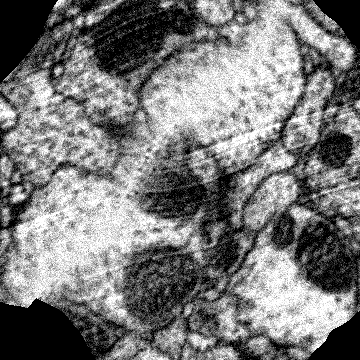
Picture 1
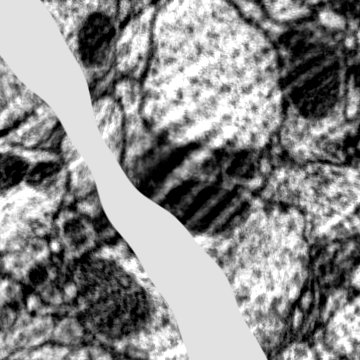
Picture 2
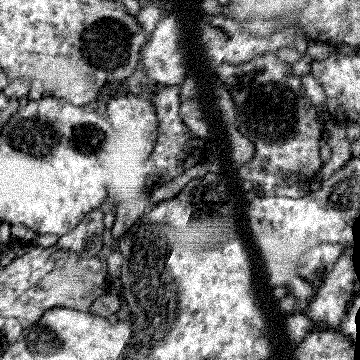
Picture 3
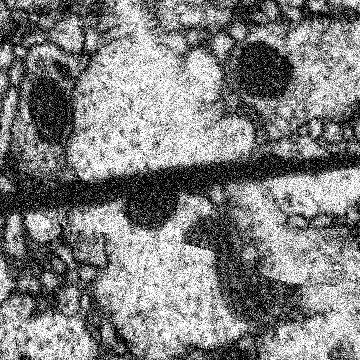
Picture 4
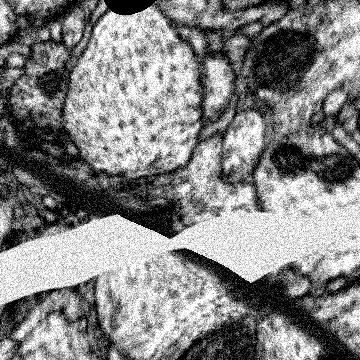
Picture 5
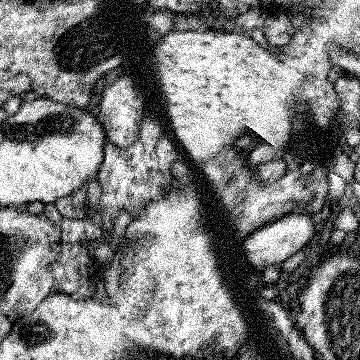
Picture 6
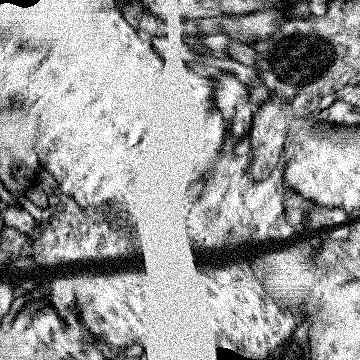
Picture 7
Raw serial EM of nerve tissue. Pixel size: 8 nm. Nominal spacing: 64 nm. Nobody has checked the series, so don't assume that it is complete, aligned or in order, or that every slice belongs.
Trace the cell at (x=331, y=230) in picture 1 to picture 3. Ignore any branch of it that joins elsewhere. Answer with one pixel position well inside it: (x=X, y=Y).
(x=56, y=162)

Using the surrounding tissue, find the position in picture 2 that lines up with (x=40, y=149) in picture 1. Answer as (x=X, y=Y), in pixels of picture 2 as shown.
(x=327, y=213)

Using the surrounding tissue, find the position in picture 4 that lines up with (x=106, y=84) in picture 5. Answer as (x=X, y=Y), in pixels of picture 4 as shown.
(x=110, y=101)

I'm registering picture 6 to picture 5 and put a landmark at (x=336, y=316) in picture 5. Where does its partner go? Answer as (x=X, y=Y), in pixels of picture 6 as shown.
(x=22, y=240)

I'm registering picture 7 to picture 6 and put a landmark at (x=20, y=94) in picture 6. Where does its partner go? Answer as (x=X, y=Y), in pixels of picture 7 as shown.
(x=355, y=91)

